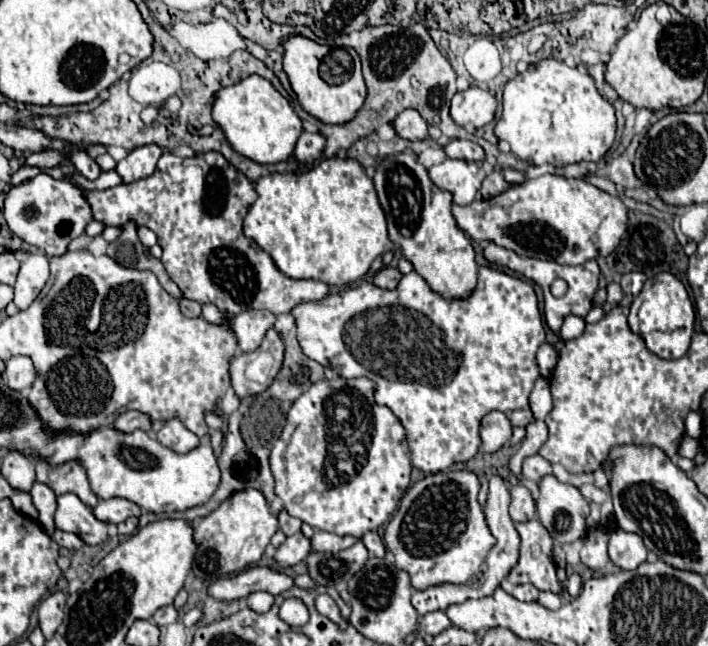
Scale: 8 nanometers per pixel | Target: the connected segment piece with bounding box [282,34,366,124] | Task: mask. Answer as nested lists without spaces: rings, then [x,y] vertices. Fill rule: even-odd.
[[[292,34],[292,36],[286,36],[282,40],[282,48],[284,48],[284,58],[282,58],[284,72],[288,74],[292,90],[296,92],[302,108],[308,114],[312,114],[314,118],[318,118],[326,124],[344,124],[356,116],[356,112],[360,110],[360,106],[366,98],[366,86],[364,84],[330,86],[318,74],[318,66],[322,62],[322,58],[330,52],[330,46],[318,44],[302,34]]]

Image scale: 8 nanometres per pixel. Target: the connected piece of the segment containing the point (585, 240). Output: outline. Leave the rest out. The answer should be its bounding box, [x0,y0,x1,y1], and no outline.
[452,174,626,264]

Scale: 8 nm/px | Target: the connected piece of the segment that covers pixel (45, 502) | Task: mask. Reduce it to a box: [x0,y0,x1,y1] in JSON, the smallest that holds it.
[30,482,56,534]

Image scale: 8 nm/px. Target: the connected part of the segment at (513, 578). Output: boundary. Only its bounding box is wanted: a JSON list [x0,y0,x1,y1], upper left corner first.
[508,518,562,594]

